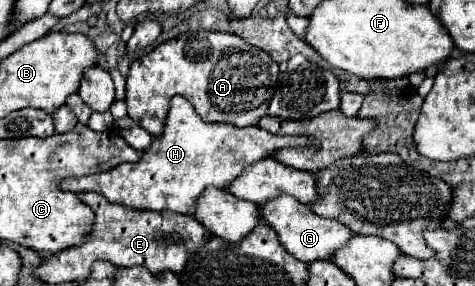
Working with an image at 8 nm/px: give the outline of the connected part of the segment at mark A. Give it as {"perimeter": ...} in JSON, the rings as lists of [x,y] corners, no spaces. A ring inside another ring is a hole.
{"perimeter":[[[187,31],[181,33],[175,39],[169,39],[161,45],[157,45],[153,51],[145,53],[137,63],[131,63],[127,83],[125,83],[125,103],[127,103],[127,115],[141,125],[145,131],[149,131],[153,137],[163,131],[167,105],[173,95],[183,95],[187,101],[193,103],[195,113],[205,123],[227,123],[235,127],[247,127],[253,125],[259,117],[267,115],[269,101],[275,93],[279,75],[279,65],[271,59],[269,53],[265,53],[259,47],[249,45],[245,39],[225,33],[225,31]]]}

